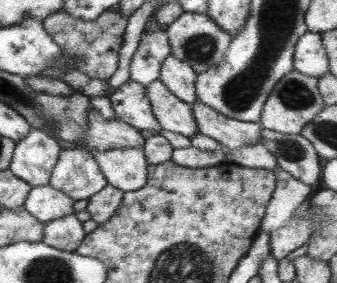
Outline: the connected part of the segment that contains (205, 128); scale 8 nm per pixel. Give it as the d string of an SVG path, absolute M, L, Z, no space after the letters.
M198 99L190 104L190 107L195 123L198 125L198 132L216 138L220 144L228 148L237 148L250 142L262 143L260 123L237 121L225 117Z

